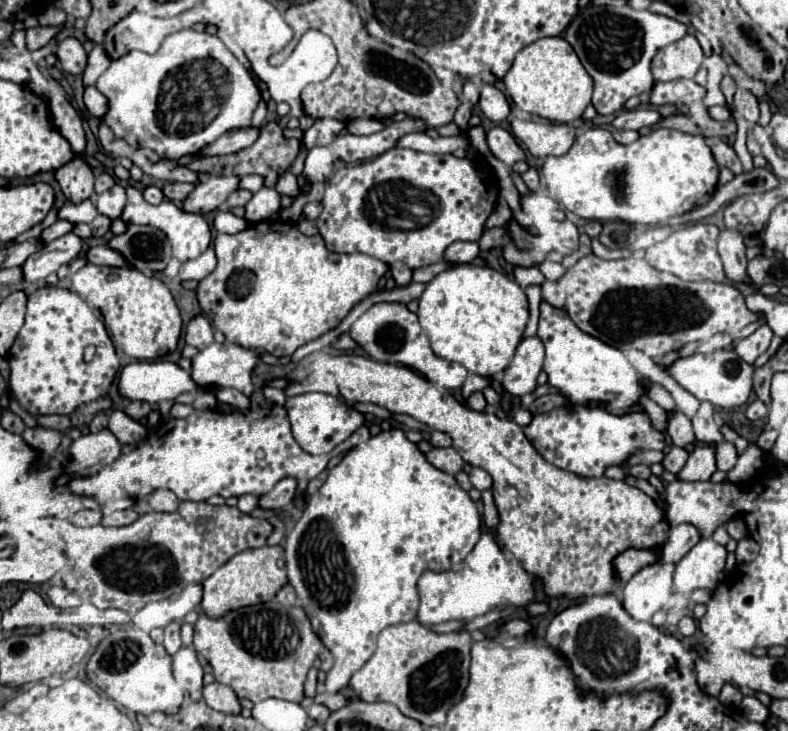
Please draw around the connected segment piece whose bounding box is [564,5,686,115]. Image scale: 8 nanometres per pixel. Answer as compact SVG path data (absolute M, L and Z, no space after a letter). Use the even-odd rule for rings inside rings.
M588 5L574 21L566 27L564 37L574 47L584 69L594 79L592 105L598 115L612 115L624 107L624 103L652 89L654 77L650 73L650 61L660 47L674 43L686 35L686 25L666 15L650 11L624 9L614 13L608 7Z

